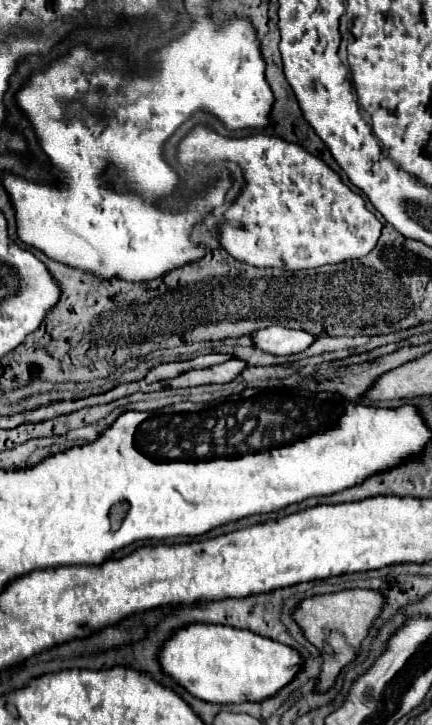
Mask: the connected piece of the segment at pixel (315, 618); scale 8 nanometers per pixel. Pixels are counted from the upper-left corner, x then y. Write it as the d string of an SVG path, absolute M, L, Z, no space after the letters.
M343 590L335 594L305 598L303 602L297 604L291 618L303 630L305 638L321 652L323 658L319 682L315 686L317 692L327 692L335 684L335 678L339 676L341 668L347 666L357 656L361 642L367 636L367 630L379 612L381 612L381 594L377 590Z

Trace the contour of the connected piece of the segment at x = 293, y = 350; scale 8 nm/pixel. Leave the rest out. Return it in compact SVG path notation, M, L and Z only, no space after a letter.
M281 326L263 328L261 332L255 332L251 336L253 336L253 342L257 348L261 348L269 354L281 354L281 356L299 354L315 342L315 336L309 332L281 328Z

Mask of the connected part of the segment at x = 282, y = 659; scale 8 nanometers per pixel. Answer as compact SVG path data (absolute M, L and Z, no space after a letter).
M189 624L173 632L159 652L159 664L167 676L195 698L215 704L259 702L281 690L301 670L301 656L275 640L249 630L217 624Z

